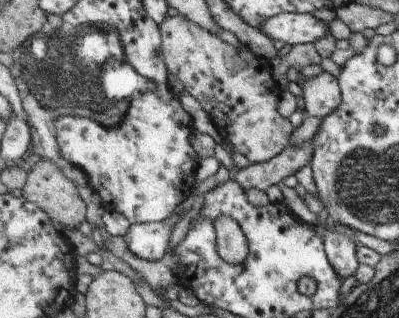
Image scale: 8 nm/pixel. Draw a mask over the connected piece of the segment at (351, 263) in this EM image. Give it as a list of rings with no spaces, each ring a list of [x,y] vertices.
[[[326,229],[324,238],[326,254],[342,279],[352,278],[352,275],[357,273],[360,265],[357,255],[359,246],[356,241],[354,242],[352,239],[348,239],[346,235],[334,230]]]

